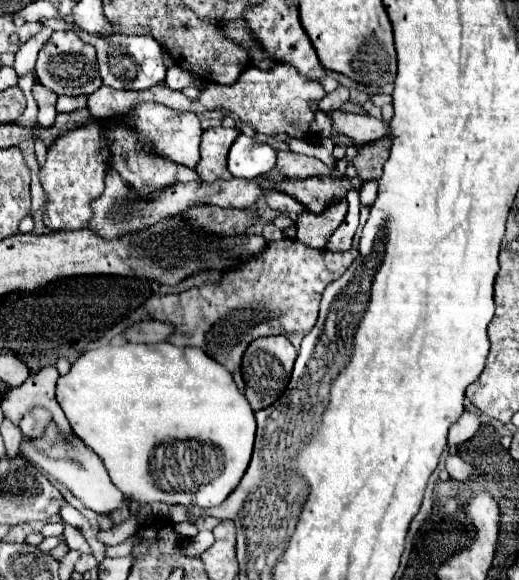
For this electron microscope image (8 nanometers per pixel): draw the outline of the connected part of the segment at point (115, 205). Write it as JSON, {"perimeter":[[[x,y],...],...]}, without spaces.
{"perimeter":[[[272,168],[272,172],[266,172],[264,176],[256,178],[256,180],[240,180],[240,178],[232,178],[232,180],[216,180],[212,184],[206,182],[188,182],[188,184],[176,184],[170,188],[164,188],[162,192],[154,194],[152,200],[142,200],[140,196],[136,196],[120,178],[120,174],[116,170],[110,170],[106,176],[106,188],[104,194],[92,202],[92,210],[94,210],[94,218],[90,222],[88,228],[92,228],[94,232],[98,232],[104,238],[116,238],[128,232],[136,232],[142,228],[148,228],[160,220],[164,220],[166,216],[178,214],[188,210],[190,206],[196,204],[214,204],[214,206],[222,206],[222,208],[250,208],[260,196],[266,194],[266,188],[262,186],[262,182],[280,182],[286,180],[286,174],[280,168]]]}

